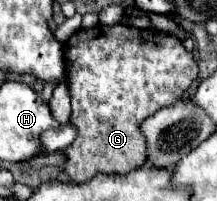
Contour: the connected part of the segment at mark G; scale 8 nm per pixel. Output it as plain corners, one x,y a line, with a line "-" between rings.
99,25
93,29
81,29
73,33
65,43
65,61
67,61
67,79
71,89
71,123
77,125
79,135
65,149
69,161
65,163
65,171
69,173
73,183
85,183
93,179
97,173
107,175
125,175
131,169
137,169
145,163
147,149
145,137
139,131
139,123
151,115
155,115
161,107
175,103
189,85
197,79
197,63
193,53
185,51
181,41
169,37
161,31
135,29
127,25

